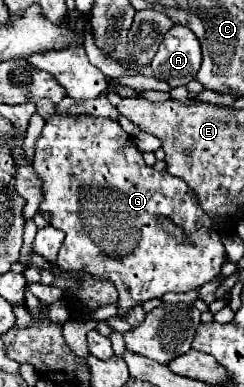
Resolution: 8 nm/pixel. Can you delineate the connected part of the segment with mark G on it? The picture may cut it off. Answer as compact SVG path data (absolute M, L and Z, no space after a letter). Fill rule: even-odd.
M59 116L45 118L41 136L35 142L33 168L43 180L43 204L41 210L51 214L51 226L65 232L65 242L59 252L57 266L67 272L87 272L95 280L109 280L119 296L119 316L127 316L131 308L159 298L167 292L189 292L211 282L223 262L225 248L219 234L213 230L211 218L197 204L195 192L171 176L167 170L157 172L147 166L133 138L111 118L95 116ZM159 218L169 218L189 234L187 240L177 242L175 236L159 226Z

